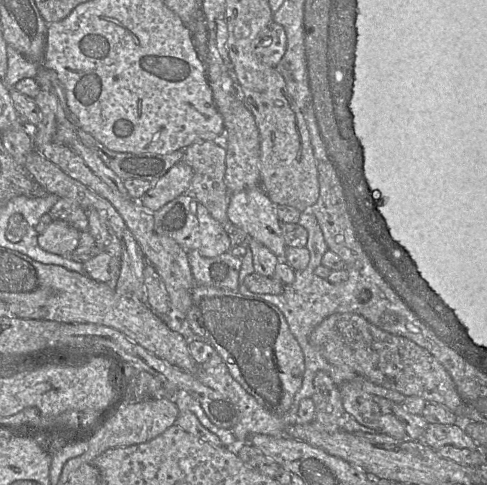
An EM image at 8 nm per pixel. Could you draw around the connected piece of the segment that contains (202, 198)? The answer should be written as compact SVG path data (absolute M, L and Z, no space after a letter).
M222 141L197 142L185 149L183 160L192 168L190 193L226 230L229 192L225 183L226 149Z

